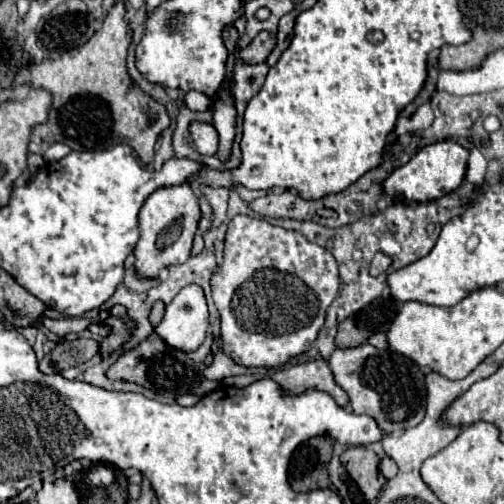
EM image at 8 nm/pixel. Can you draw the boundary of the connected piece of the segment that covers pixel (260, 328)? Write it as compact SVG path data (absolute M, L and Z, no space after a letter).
M235 216L229 222L227 228L227 238L225 238L225 252L223 252L223 264L219 266L219 270L211 276L211 294L213 294L213 302L219 310L221 316L221 340L223 340L223 352L239 366L247 366L247 368L279 368L283 366L289 358L299 356L307 350L311 350L313 342L317 340L319 330L323 328L325 322L325 312L331 306L331 302L335 300L339 290L339 270L337 270L337 262L333 258L333 254L313 242L309 242L303 234L293 232L293 230L285 230L279 226L273 226L265 220L255 220L251 216Z

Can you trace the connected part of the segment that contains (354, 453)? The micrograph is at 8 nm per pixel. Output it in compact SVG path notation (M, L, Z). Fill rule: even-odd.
M367 446L347 448L341 454L341 462L347 468L349 476L357 482L367 500L373 500L385 486L385 478L379 478L379 462L381 458Z

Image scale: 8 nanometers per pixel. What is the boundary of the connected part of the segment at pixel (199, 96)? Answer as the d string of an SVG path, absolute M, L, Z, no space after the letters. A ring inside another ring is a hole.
M189 90L187 94L185 94L185 106L187 108L191 108L193 112L205 112L207 108L209 108L209 104L211 104L211 98L207 96L207 94L203 94L203 92L197 92L197 90Z

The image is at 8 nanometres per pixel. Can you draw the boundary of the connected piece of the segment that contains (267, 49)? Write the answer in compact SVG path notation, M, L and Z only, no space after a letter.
M267 31L260 32L255 38L253 38L253 42L249 44L249 46L245 46L245 48L237 48L237 52L235 52L235 56L237 56L237 60L241 58L245 64L261 64L261 62L265 62L267 58L269 58L269 54L271 54L271 50L276 46L276 35Z

